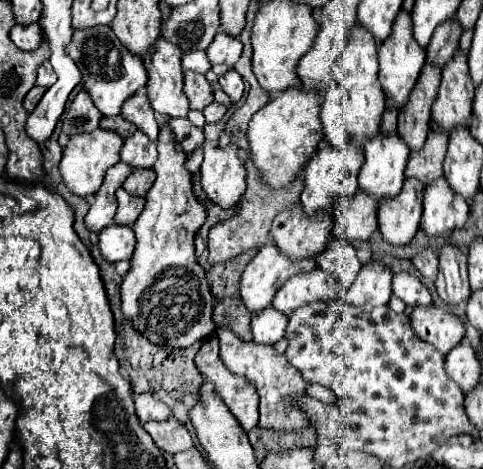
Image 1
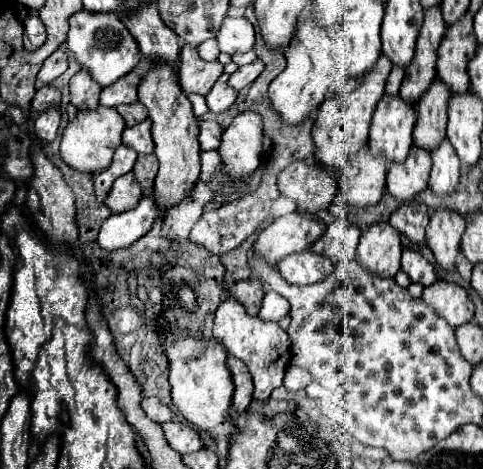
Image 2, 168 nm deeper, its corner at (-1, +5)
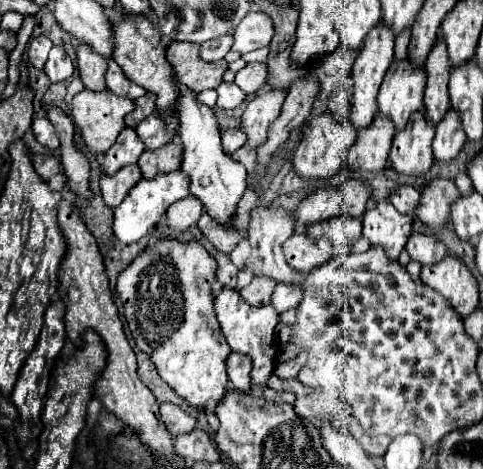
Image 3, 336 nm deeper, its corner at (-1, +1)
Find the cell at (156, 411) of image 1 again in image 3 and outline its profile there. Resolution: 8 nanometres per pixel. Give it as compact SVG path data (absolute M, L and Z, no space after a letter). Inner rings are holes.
M164 402L160 406L160 414L162 414L162 420L164 424L168 426L170 434L172 436L178 436L178 434L188 434L190 430L196 428L196 418L190 416L188 412L184 412L180 406L172 404L172 402Z

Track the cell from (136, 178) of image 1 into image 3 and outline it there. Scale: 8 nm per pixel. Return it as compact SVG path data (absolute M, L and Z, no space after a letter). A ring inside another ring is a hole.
M170 142L162 146L160 150L146 150L138 160L138 166L144 178L154 178L160 172L178 170L180 164L182 164L182 144L180 142Z

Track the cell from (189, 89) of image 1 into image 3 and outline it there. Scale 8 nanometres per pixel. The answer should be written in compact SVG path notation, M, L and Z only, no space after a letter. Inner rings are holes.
M174 40L166 48L166 60L174 66L180 84L190 86L194 92L202 92L206 88L218 88L224 72L228 70L226 60L204 62L200 58L200 46L190 42Z

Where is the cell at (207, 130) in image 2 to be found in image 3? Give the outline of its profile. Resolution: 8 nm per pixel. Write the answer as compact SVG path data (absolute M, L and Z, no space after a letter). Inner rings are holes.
M238 128L234 130L222 130L222 146L228 154L236 152L238 148L242 148L246 144L246 134Z

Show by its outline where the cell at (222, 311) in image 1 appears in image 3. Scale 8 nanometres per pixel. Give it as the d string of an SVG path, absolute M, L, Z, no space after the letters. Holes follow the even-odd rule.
M254 276L254 280L244 290L240 290L240 294L242 294L242 298L246 298L248 304L264 306L264 304L270 304L274 286L276 286L276 282L272 278Z

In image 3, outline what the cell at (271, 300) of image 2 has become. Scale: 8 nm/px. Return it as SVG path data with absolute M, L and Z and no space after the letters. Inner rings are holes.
M282 282L282 284L276 284L274 288L274 294L272 294L272 306L276 308L278 314L290 310L290 308L296 308L302 300L302 288L300 286L294 286L294 282Z

